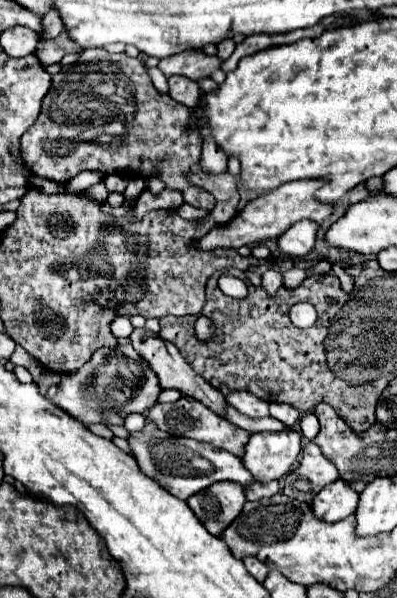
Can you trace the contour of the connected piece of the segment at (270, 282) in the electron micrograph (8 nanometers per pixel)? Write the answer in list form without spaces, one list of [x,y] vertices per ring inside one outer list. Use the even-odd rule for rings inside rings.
[[[267,270],[263,274],[263,288],[269,294],[275,294],[275,290],[279,290],[281,284],[283,284],[283,274],[279,270]]]

